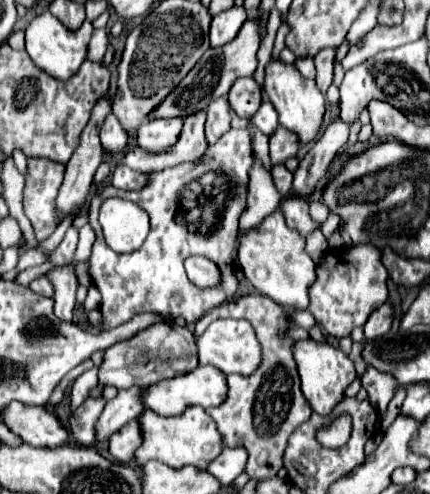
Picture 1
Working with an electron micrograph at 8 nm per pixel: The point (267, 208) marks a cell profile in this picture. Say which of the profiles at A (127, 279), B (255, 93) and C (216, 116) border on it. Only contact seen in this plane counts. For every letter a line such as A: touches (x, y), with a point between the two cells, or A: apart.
A: touches (246, 199)
B: apart
C: apart

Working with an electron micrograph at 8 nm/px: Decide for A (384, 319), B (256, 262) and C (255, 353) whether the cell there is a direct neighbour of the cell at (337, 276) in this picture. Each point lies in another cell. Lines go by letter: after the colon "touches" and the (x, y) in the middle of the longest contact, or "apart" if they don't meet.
A: touches (373, 312)
B: touches (311, 286)
C: apart

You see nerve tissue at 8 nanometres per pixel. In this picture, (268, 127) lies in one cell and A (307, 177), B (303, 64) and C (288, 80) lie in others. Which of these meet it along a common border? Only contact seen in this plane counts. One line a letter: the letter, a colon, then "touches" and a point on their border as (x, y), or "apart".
A: apart
B: apart
C: touches (273, 107)

